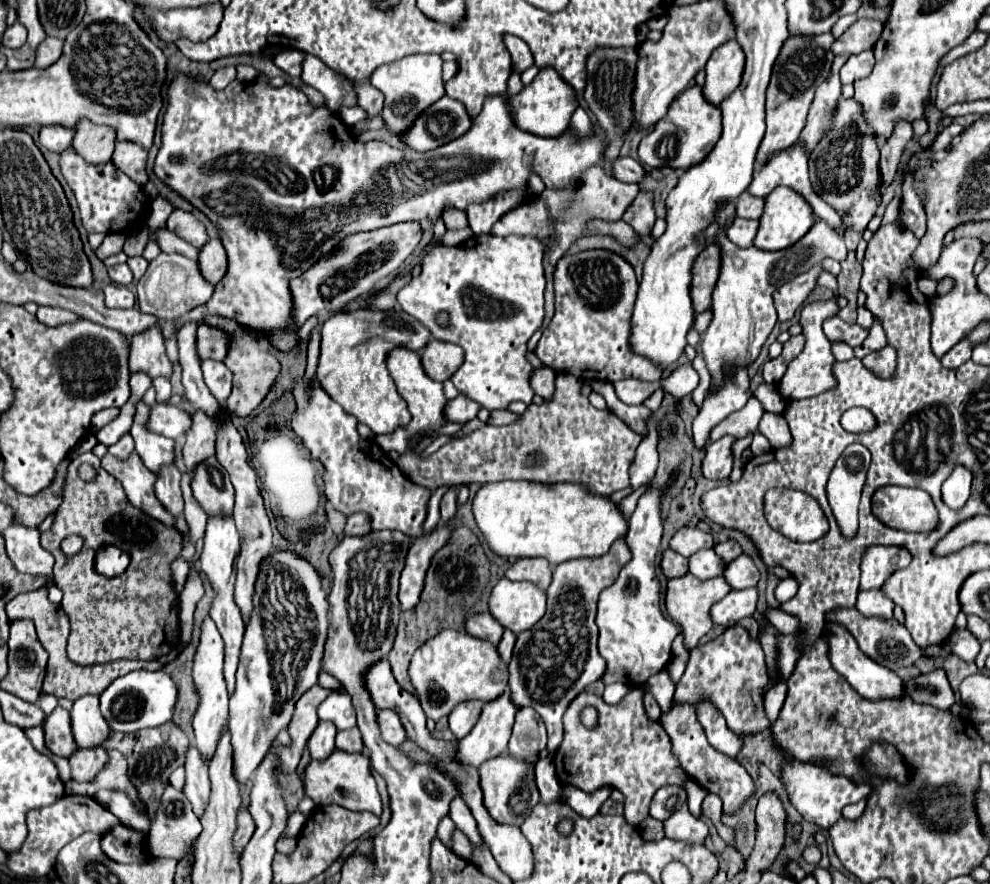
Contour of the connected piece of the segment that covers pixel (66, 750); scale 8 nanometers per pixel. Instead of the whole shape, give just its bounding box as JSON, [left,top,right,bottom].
[44,707,78,757]

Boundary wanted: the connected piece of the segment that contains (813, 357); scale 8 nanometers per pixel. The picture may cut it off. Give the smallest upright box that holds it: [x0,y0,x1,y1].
[778,329,836,401]

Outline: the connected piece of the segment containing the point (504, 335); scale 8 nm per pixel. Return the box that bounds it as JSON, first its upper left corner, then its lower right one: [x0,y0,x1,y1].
[396,235,546,411]

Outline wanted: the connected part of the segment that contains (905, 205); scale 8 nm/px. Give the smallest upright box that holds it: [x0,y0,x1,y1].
[902,181,926,237]

